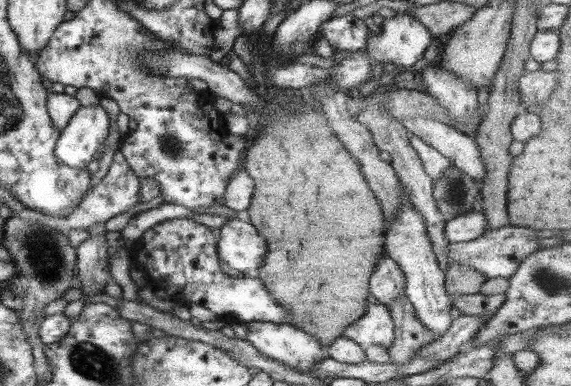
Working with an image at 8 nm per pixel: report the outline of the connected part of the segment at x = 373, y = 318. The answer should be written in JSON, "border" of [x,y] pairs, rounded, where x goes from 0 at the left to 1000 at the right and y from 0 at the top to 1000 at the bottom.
{"border":[[[643,782],[636,819],[601,855],[601,873],[618,881],[639,909],[650,894],[681,904],[692,876],[692,842],[674,788]]]}

